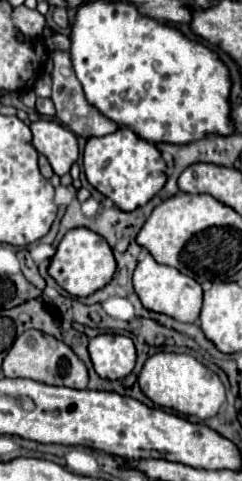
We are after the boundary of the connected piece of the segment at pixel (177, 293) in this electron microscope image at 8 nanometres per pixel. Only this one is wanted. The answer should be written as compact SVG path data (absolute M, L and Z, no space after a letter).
M147 253L143 261L137 265L137 269L133 273L133 287L135 287L135 293L139 295L143 307L149 311L169 315L183 323L195 323L199 319L201 299L203 299L201 285L195 279L179 273L177 269L157 263L150 253Z

